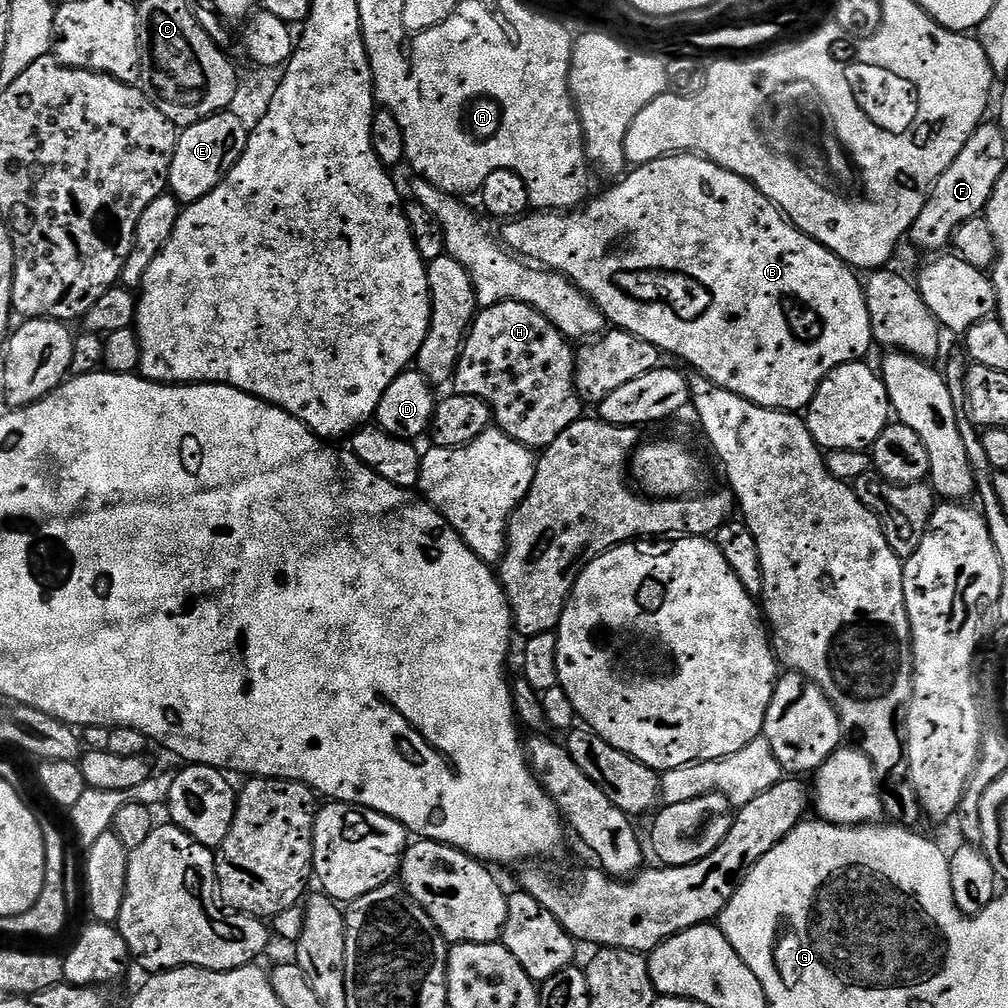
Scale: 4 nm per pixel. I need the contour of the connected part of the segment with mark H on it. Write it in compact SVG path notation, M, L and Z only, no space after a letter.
M498 302L489 308L480 308L472 322L460 357L456 363L456 375L450 381L455 395L482 398L490 406L495 427L500 428L514 442L533 450L543 450L566 430L582 418L582 401L576 382L576 352L573 341L569 340L534 306L522 302Z

